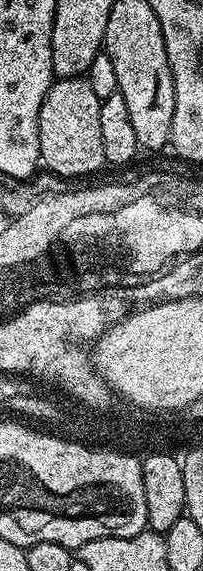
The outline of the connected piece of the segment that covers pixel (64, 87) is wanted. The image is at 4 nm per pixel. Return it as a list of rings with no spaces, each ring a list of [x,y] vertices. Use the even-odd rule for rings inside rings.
[[[55,78],[38,114],[40,133],[40,163],[47,172],[74,181],[107,166],[104,140],[100,138],[100,105],[89,78]]]

